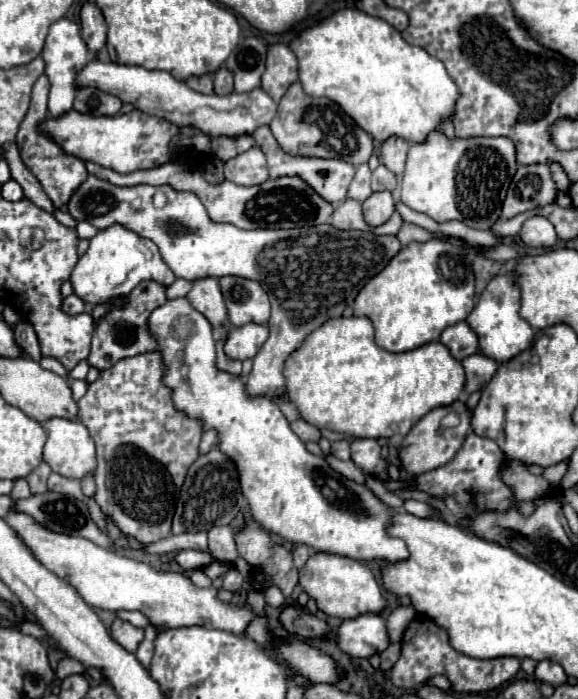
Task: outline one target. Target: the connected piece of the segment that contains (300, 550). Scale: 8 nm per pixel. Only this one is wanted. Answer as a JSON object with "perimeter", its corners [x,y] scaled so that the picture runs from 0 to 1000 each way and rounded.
{"perimeter":[[[516,780],[516,783],[505,788],[505,794],[509,794],[509,808],[512,808],[516,814],[522,814],[526,805],[533,803],[533,797],[536,797],[536,783]]]}

